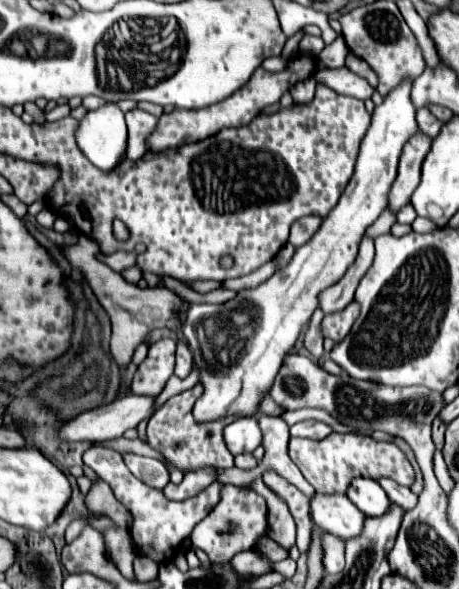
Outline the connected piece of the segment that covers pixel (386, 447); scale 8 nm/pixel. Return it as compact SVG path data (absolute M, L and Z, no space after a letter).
M333 432L325 440L307 440L307 438L291 438L289 440L289 456L299 466L301 474L305 474L307 482L321 494L345 494L347 486L353 478L373 478L381 476L393 478L403 486L411 486L415 480L413 466L407 462L405 454L393 442L375 442L371 436L363 434L339 434Z

